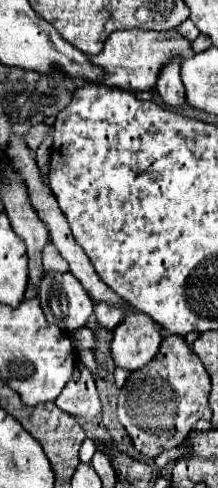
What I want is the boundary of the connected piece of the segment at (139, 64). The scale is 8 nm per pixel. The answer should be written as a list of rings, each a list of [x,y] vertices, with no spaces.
[[[127,29],[127,31],[115,31],[105,41],[105,47],[101,53],[91,55],[91,63],[97,63],[97,67],[103,67],[105,77],[103,83],[111,87],[121,87],[127,91],[145,91],[153,89],[157,75],[161,67],[171,57],[191,57],[191,45],[189,41],[177,33],[177,29],[169,31],[143,31],[143,29]]]

